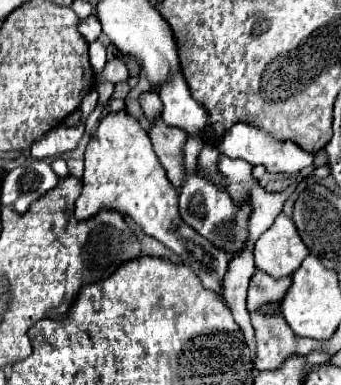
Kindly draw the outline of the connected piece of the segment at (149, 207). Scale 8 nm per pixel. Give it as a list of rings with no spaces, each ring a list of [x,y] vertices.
[[[109,113],[101,119],[97,133],[85,151],[85,173],[81,185],[83,191],[75,205],[77,219],[85,221],[101,209],[131,217],[145,235],[155,237],[175,251],[183,263],[195,271],[207,289],[221,293],[221,279],[227,271],[227,255],[181,221],[181,215],[177,213],[177,189],[169,183],[165,169],[153,151],[149,135],[129,113]]]

